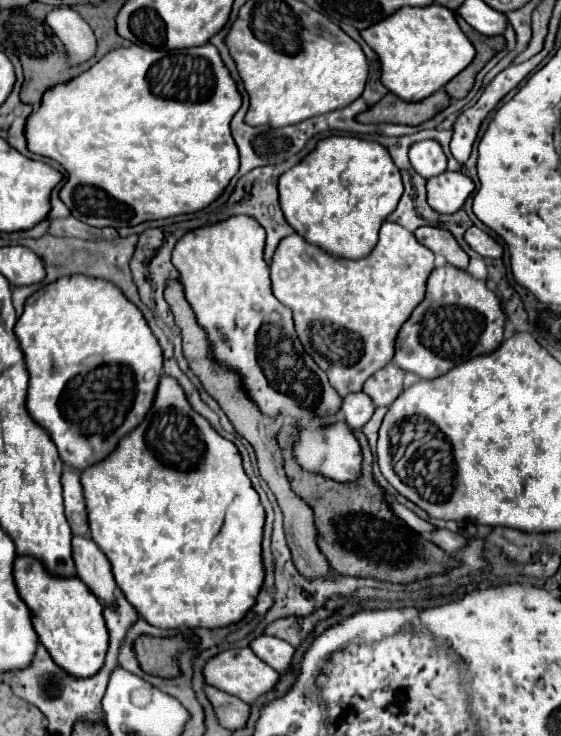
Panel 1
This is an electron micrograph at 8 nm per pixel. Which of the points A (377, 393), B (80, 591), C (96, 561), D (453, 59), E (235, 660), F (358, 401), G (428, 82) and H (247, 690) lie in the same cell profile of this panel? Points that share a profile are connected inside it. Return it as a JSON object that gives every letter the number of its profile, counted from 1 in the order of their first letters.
{"A":1,"B":2,"C":3,"D":4,"E":5,"F":6,"G":4,"H":5}

